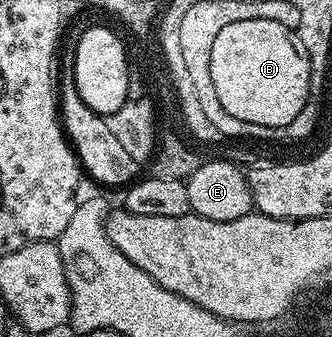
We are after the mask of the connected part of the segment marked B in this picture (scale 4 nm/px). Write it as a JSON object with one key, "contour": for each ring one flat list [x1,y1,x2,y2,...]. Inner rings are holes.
{"contour":[[274,20,232,22,223,27,211,49,211,79,227,114,261,127,283,127,303,110,309,92,309,55,296,31]]}

